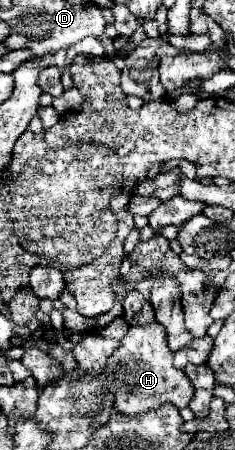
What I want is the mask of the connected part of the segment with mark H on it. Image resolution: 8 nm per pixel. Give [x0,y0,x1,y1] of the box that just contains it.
[108,322,194,416]

